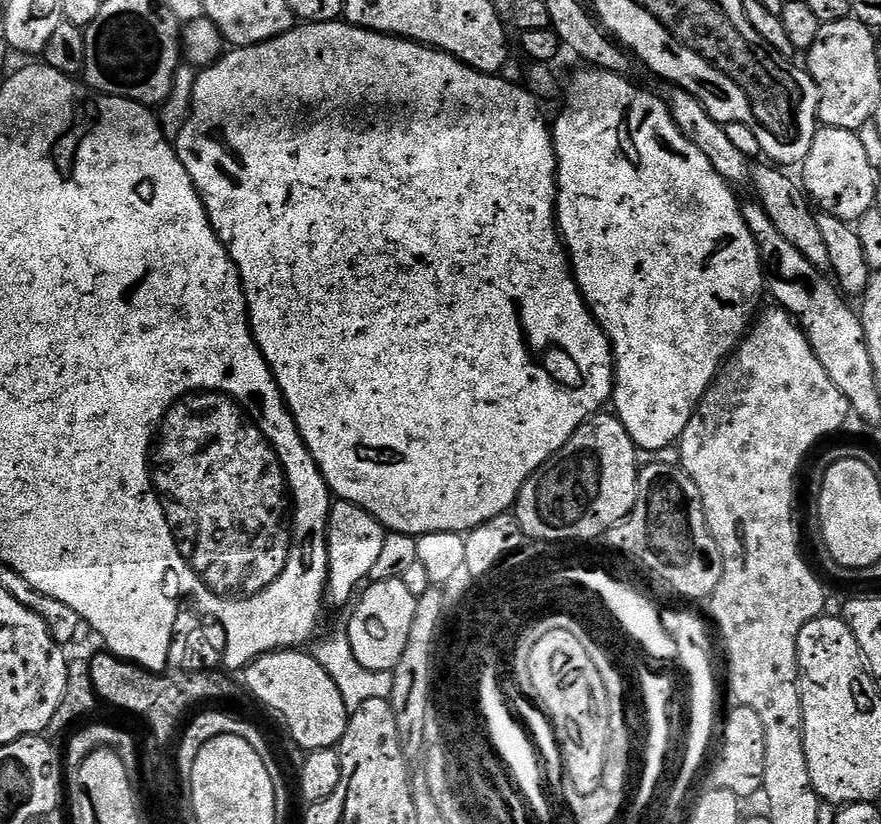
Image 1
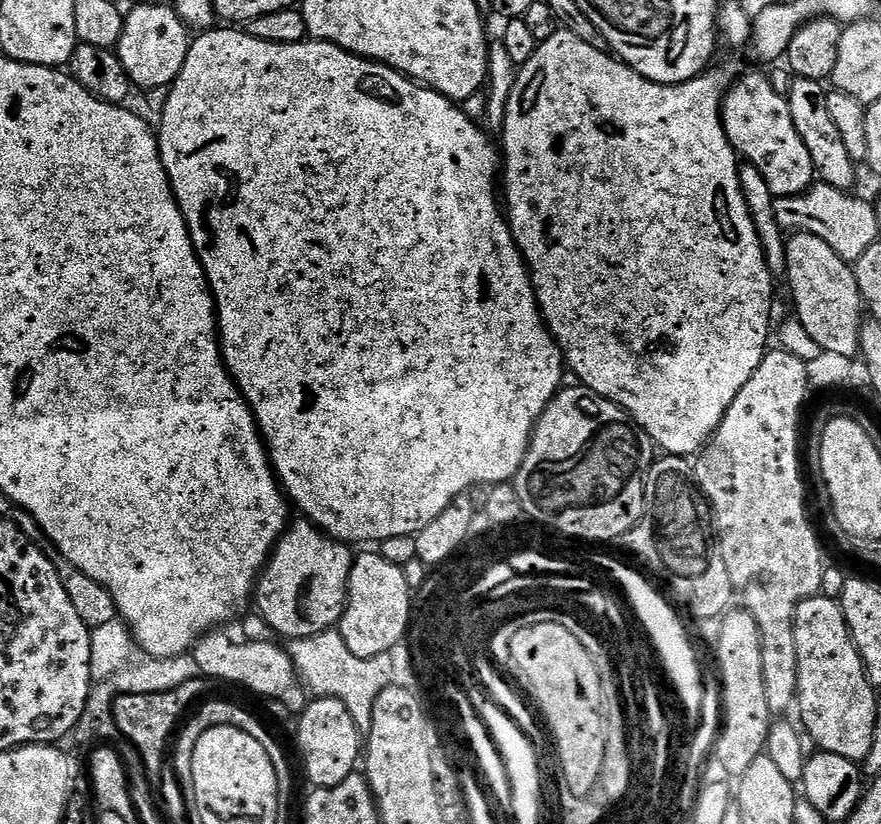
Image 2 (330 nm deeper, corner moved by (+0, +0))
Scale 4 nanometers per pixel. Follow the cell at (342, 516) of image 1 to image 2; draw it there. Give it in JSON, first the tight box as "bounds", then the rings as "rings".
{"bounds":[254,519,354,641],"rings":[[[293,519],[284,529],[283,536],[276,541],[276,546],[260,573],[254,589],[255,611],[275,635],[277,632],[280,636],[288,636],[289,641],[322,634],[339,625],[340,616],[344,613],[344,603],[348,601],[348,578],[354,559],[354,552],[351,552],[353,549],[347,543],[333,540],[332,537],[321,532],[311,520],[299,519]]]}

